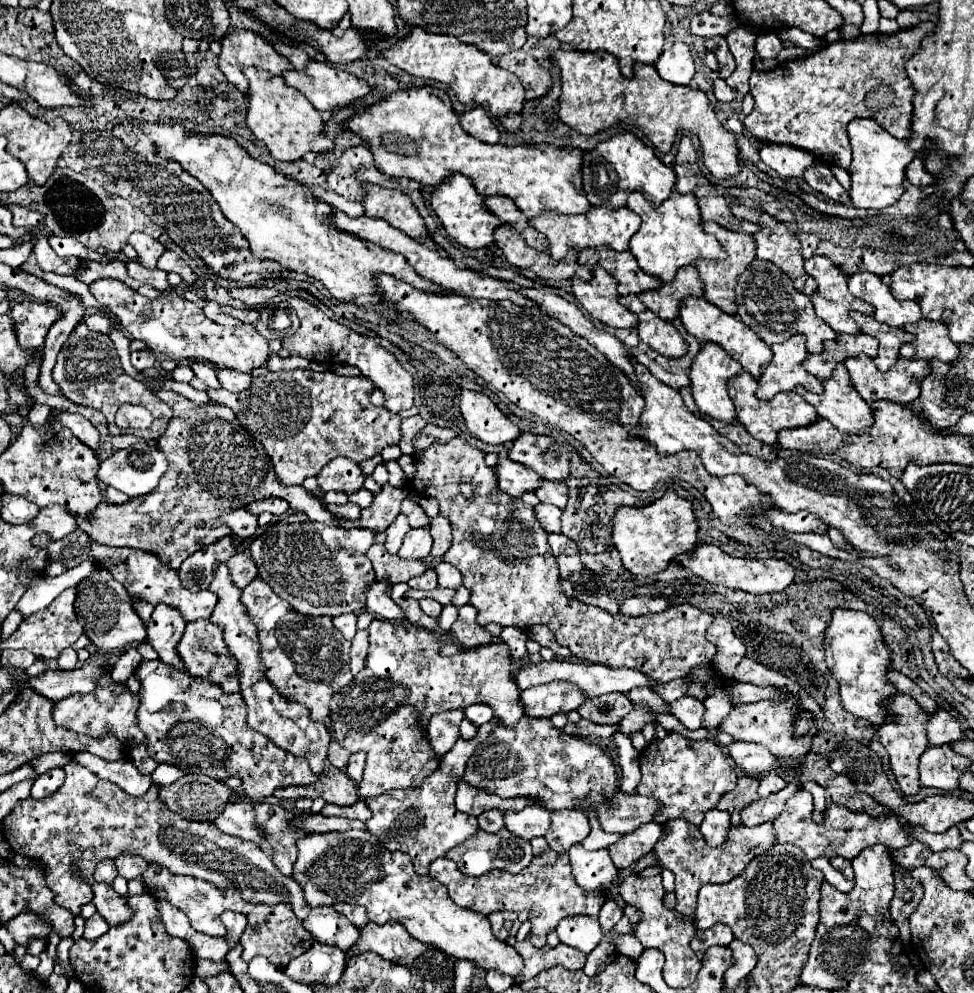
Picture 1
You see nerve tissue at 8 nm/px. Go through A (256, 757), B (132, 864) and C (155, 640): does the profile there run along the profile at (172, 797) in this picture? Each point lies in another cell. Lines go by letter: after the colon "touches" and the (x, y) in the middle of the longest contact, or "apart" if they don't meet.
A: touches (201, 774)
B: apart
C: apart

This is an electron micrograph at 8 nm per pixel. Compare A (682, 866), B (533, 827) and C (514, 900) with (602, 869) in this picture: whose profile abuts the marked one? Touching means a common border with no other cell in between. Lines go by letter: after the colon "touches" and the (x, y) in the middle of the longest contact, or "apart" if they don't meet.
A: apart
B: apart
C: touches (577, 881)

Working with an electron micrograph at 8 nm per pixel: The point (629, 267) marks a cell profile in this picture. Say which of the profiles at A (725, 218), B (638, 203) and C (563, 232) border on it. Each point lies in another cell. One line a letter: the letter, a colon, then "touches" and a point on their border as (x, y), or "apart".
A: apart
B: touches (643, 270)
C: touches (614, 250)

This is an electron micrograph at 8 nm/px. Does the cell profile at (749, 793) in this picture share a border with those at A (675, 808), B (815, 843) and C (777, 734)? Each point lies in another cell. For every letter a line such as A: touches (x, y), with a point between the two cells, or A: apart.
A: touches (727, 792)
B: apart
C: apart

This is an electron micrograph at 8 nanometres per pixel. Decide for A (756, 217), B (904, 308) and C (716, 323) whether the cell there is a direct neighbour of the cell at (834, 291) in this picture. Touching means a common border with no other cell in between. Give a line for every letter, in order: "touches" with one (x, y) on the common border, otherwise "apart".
A: touches (805, 269)
B: touches (859, 297)
C: apart

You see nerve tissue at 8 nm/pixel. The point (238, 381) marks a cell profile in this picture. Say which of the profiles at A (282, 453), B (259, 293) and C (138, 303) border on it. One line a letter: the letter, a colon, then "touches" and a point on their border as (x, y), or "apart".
A: touches (239, 391)
B: apart
C: touches (233, 369)

